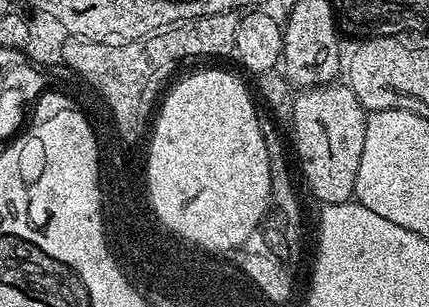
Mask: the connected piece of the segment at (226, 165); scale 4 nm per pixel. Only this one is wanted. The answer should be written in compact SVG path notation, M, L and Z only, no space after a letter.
M202 70L177 82L169 87L170 95L168 90L161 99L148 138L154 146L154 154L146 156L150 162L146 170L150 178L146 193L154 198L148 204L149 208L153 210L154 218L162 214L161 218L174 230L181 231L181 236L194 246L201 246L207 252L234 250L253 236L266 209L272 206L270 161L262 131L263 119L258 118L258 110L250 99L251 87L246 87L236 75L226 70Z

